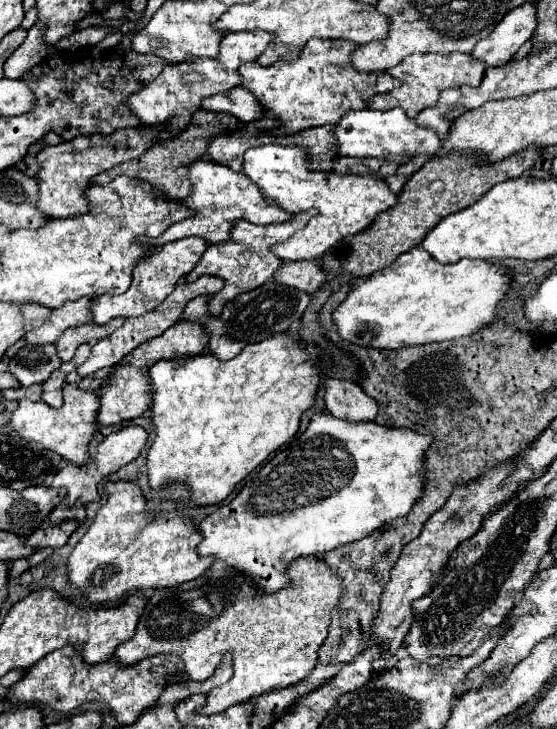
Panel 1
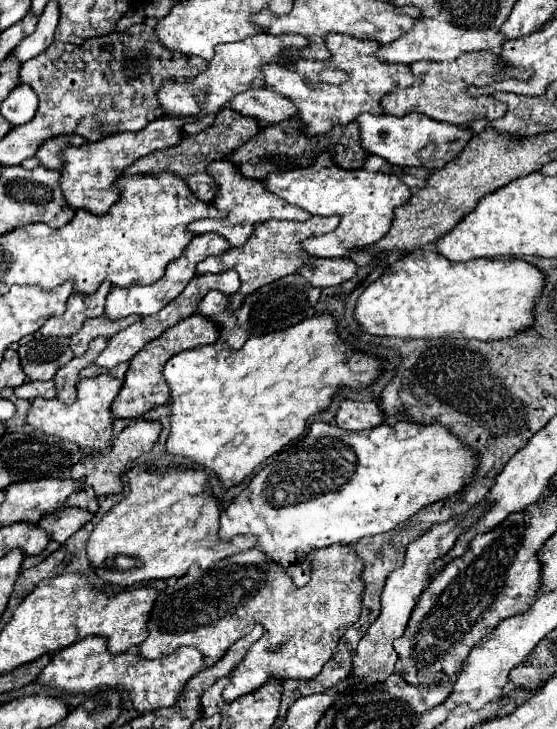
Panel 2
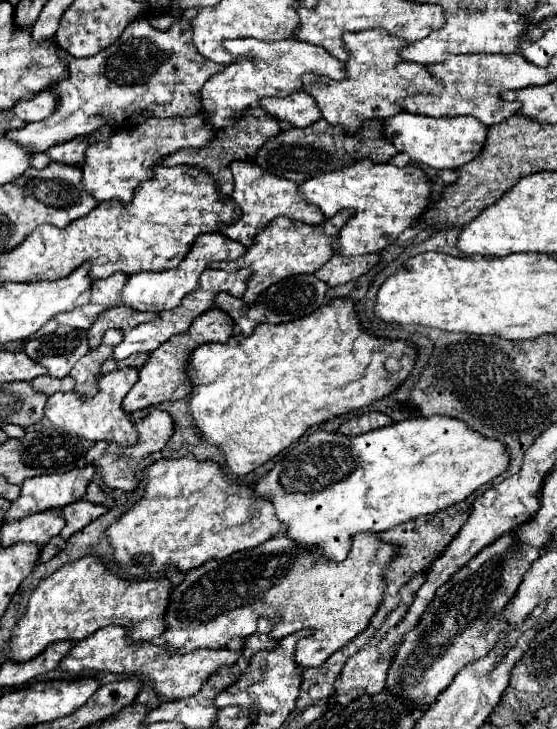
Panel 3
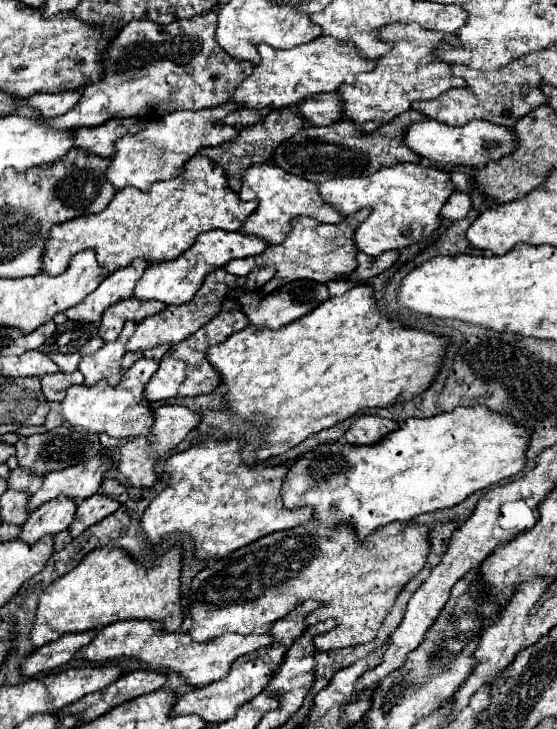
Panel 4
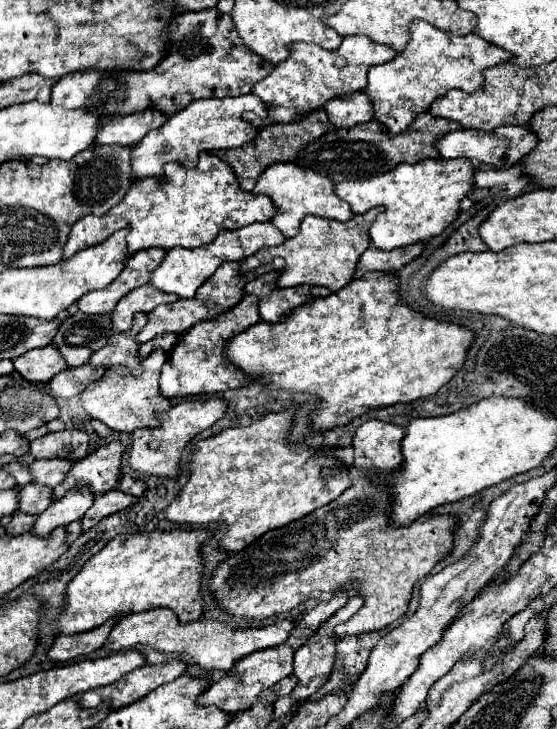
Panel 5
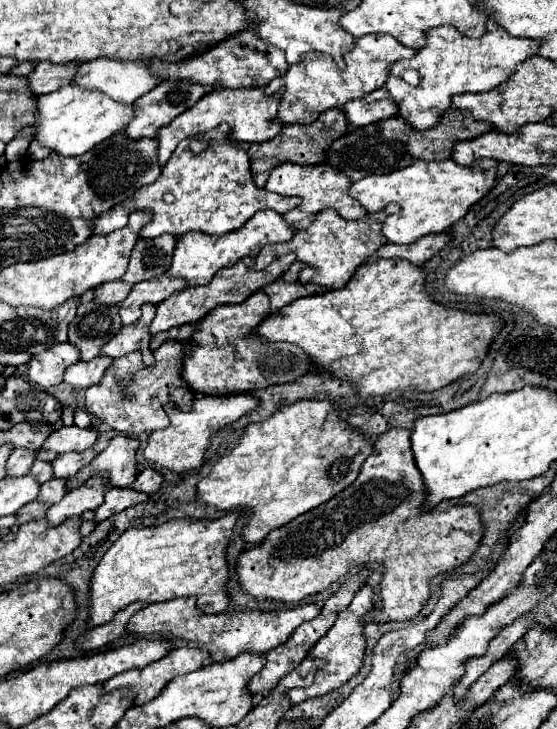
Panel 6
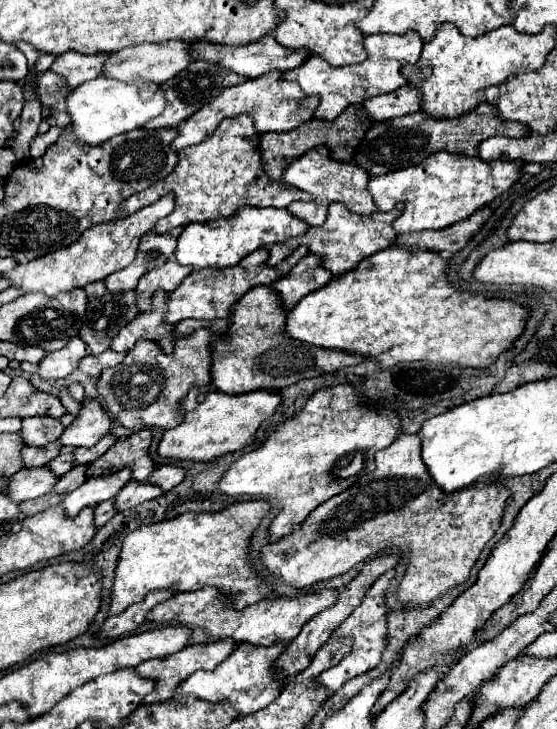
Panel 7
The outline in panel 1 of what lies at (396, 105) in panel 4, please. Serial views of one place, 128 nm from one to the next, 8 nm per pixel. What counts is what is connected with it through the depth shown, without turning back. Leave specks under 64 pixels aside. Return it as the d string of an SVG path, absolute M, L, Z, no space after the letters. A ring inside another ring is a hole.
M312 38L304 52L292 62L276 62L270 66L260 66L258 62L242 64L242 86L260 100L268 114L280 118L282 126L274 130L278 134L296 134L306 128L338 124L346 112L368 108L368 100L372 96L390 92L402 84L388 72L356 70L350 60L354 48L358 48L358 44L348 40Z

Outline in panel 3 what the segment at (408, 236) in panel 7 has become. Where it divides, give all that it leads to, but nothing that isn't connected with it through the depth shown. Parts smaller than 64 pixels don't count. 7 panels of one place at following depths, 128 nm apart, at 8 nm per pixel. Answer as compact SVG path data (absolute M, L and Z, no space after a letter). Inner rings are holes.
M366 254L366 256L334 256L328 264L324 264L322 270L316 272L320 280L324 280L328 286L340 286L346 284L368 270L372 270L380 262L380 254Z

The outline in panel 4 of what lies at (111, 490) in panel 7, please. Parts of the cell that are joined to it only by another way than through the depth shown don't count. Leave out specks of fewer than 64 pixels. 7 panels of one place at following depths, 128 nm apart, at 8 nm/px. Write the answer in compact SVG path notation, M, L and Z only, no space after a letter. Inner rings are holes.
M58 496L50 504L42 504L36 512L30 514L26 524L22 526L20 540L36 544L46 534L58 534L72 524L74 514L76 502L68 496Z

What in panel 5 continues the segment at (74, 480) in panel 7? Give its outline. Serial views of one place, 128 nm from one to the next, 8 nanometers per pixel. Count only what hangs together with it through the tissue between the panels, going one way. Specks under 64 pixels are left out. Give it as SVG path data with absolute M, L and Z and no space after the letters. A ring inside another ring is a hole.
M28 484L20 488L20 508L26 514L42 514L52 504L52 488L42 484Z

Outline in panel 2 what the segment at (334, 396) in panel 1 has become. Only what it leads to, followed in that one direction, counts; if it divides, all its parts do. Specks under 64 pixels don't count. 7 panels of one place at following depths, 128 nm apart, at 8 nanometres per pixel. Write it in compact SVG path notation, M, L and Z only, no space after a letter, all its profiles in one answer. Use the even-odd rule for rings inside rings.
M344 400L336 414L336 422L342 430L366 430L380 426L384 422L384 414L376 402Z

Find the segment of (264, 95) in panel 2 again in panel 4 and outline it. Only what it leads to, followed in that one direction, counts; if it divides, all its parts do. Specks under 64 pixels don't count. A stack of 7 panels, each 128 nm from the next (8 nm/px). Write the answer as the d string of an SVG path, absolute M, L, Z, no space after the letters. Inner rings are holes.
M338 92L312 96L312 100L304 100L304 104L294 106L294 110L298 110L312 126L330 126L344 120L344 108Z

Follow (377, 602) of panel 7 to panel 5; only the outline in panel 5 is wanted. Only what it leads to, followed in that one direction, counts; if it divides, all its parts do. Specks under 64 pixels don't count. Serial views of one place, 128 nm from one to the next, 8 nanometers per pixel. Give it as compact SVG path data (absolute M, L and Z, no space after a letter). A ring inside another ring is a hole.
M352 596L350 600L348 600L348 604L342 608L342 610L338 610L330 620L326 620L318 630L316 630L316 634L304 644L304 646L300 646L298 650L296 650L296 654L294 654L294 674L298 676L298 686L292 690L292 704L296 704L296 702L304 702L304 700L308 700L320 686L324 686L326 684L326 680L330 678L330 674L332 674L332 670L334 670L334 662L336 662L336 644L338 644L338 636L336 636L336 632L334 632L334 628L338 626L338 624L342 624L342 622L346 622L352 614L356 614L360 608L362 608L362 604L364 604L364 600L360 598L360 596Z

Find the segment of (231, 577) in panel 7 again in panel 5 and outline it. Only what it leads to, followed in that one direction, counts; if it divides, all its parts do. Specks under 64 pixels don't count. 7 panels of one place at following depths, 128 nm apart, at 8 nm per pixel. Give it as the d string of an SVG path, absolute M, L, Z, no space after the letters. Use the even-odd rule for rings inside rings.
M156 530L144 534L120 534L102 552L92 556L78 576L68 584L64 614L58 620L60 634L78 634L102 626L108 618L132 612L146 612L152 608L170 608L178 614L180 622L198 620L204 614L204 600L200 592L200 580L204 574L204 562L200 550L212 534L208 530Z

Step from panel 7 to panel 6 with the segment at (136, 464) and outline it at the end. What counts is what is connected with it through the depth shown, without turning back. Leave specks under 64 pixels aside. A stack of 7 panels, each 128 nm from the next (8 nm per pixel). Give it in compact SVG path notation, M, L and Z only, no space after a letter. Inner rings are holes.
M114 436L106 450L102 450L88 466L84 466L70 482L68 490L82 486L92 476L104 476L110 480L110 486L130 486L136 476L136 452L140 448L140 440L128 436Z

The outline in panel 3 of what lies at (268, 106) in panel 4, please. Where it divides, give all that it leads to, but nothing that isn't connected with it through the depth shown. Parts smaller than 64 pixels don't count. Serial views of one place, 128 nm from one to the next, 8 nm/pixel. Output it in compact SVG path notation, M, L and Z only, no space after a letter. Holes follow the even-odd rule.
M240 38L240 40L226 40L224 48L228 52L240 56L238 62L226 66L224 72L212 76L204 88L202 88L202 106L204 114L208 114L214 130L222 130L232 126L244 116L244 110L258 104L262 98L286 98L294 92L302 92L304 88L304 74L314 76L328 76L332 80L344 80L346 78L346 66L344 62L330 56L330 52L322 46L314 46L304 40L278 40L278 42L262 42L256 38ZM246 54L252 54L254 58L248 60Z

